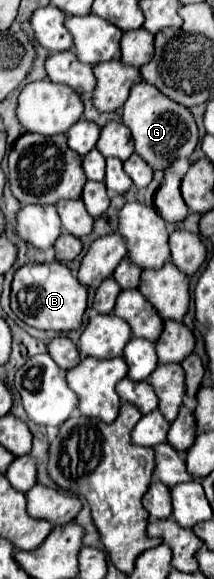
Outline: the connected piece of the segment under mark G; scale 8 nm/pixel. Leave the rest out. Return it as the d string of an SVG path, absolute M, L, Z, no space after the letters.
M138 82L130 88L130 96L122 108L122 122L132 132L136 154L152 168L166 170L176 158L188 158L198 144L198 128L190 110L174 100L168 100L148 82Z

